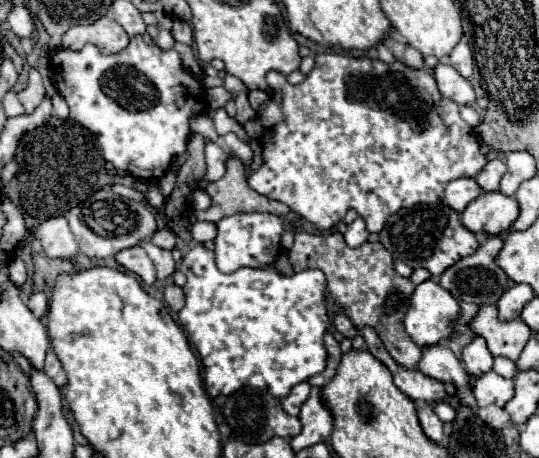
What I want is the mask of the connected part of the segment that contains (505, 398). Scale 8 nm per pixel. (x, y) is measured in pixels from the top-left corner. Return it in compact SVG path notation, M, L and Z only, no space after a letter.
M491 370L485 376L477 378L477 382L473 386L473 394L477 398L479 408L489 406L489 404L505 406L515 394L515 382L499 376L497 372Z

